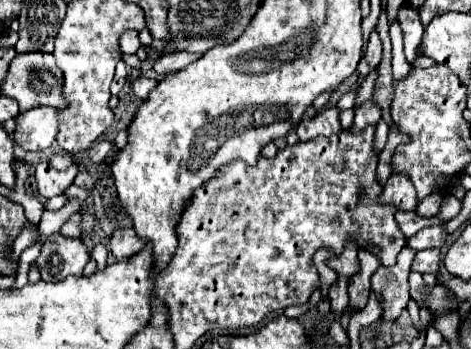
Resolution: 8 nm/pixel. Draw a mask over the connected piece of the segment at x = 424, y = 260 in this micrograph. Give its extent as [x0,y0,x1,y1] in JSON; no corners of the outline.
[411,247,441,285]

